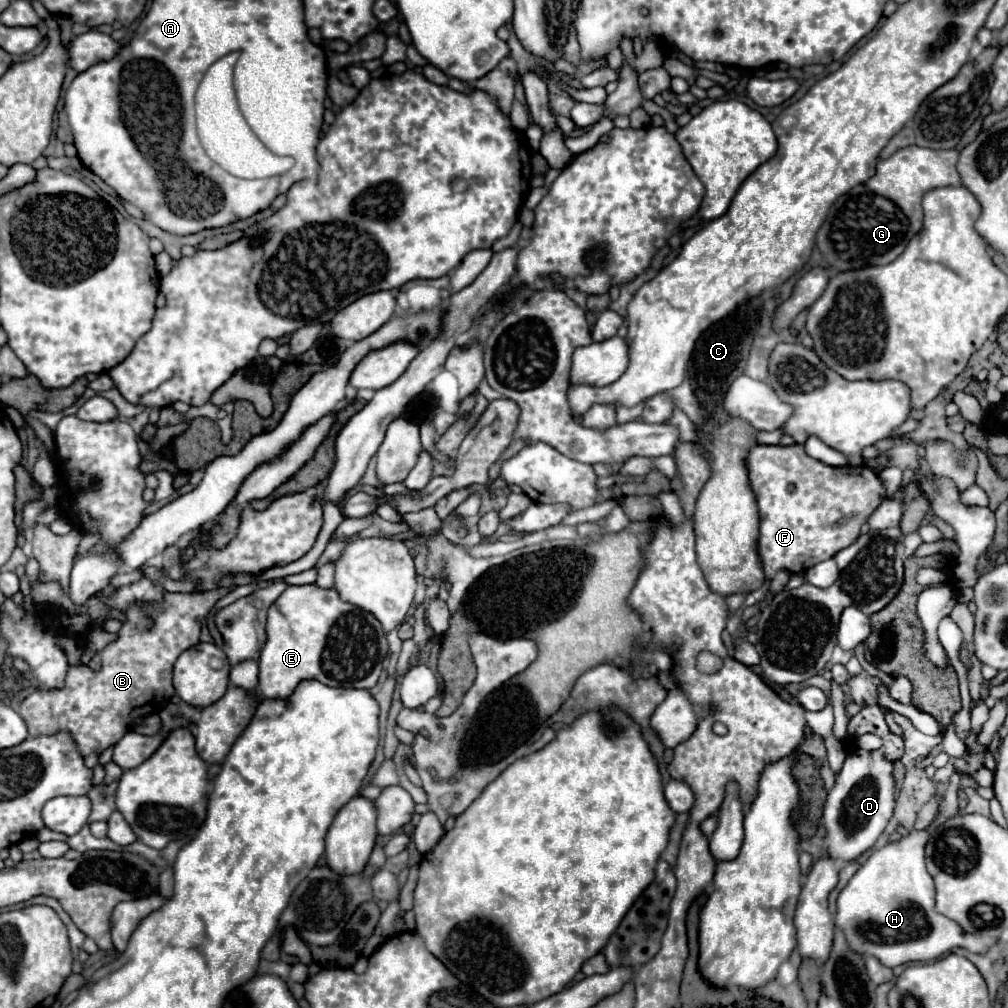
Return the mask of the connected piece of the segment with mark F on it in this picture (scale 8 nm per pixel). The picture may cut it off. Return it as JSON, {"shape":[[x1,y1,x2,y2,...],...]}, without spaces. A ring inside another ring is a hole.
{"shape":[[754,446,746,456,750,488,756,496,760,510,760,538,758,552,764,568,766,580,772,580,778,570,788,570,790,574,802,574,810,566,832,558,838,550,848,548,860,536,860,526,870,518,870,514,886,500,886,488,880,478,868,466,828,466,820,460,810,458,804,446],[848,518,846,524,836,524]]}

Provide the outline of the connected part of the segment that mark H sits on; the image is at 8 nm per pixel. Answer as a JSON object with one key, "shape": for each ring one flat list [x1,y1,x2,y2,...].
{"shape":[[954,770,950,781,951,792,944,794,939,815,931,826,926,830,912,830,910,834,902,836,900,840,890,842,880,850,874,850,870,854,870,858,850,878,846,888,840,892,834,924,842,930,846,942,850,942,850,948,858,950,858,954,870,954,870,956,878,958,878,962,882,962,884,966,894,968,894,966,900,966,900,964,906,964,906,962,938,960,938,958,950,954,952,948,966,948,966,950,976,952,976,954,988,952,988,944,978,940,974,934,968,934,954,920,950,920,950,918,946,918,946,916,942,916,934,910,934,880,928,874,926,864,924,864,926,842,939,826,948,819,955,817,959,812,958,790,960,782,961,775,957,770]]}

